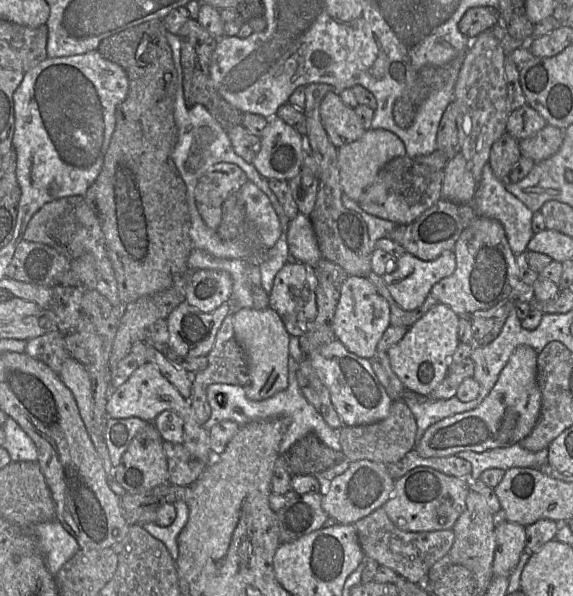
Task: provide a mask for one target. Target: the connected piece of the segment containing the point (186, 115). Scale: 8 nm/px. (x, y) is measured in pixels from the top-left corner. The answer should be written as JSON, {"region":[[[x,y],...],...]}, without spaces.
{"region":[[[166,32],[166,38],[172,51],[174,66],[177,73],[176,92],[174,103],[174,117],[177,126],[177,139],[172,153],[173,162],[182,178],[186,188],[186,201],[195,202],[194,187],[198,178],[207,171],[211,166],[220,163],[236,164],[247,176],[248,181],[254,183],[261,191],[268,197],[274,211],[276,212],[281,230],[287,230],[289,218],[285,215],[283,207],[278,198],[269,188],[268,179],[263,177],[257,169],[238,156],[229,141],[227,130],[225,130],[218,121],[208,112],[208,110],[201,104],[189,105],[184,97],[183,87],[183,72],[180,62],[181,45],[177,34]]]}

